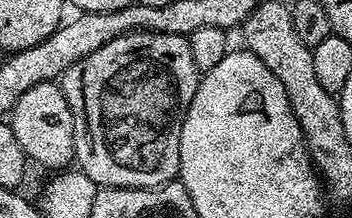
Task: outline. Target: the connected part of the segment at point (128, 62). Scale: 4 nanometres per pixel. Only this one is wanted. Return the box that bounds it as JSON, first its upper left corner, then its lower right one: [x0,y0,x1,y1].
[60,31,200,187]

